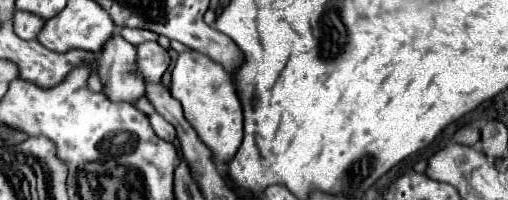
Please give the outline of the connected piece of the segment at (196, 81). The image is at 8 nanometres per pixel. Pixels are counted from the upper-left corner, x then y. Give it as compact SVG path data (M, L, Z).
M184 52L174 64L170 90L174 98L180 100L186 120L196 130L198 138L210 148L216 162L228 164L242 144L242 106L228 72L204 54Z

